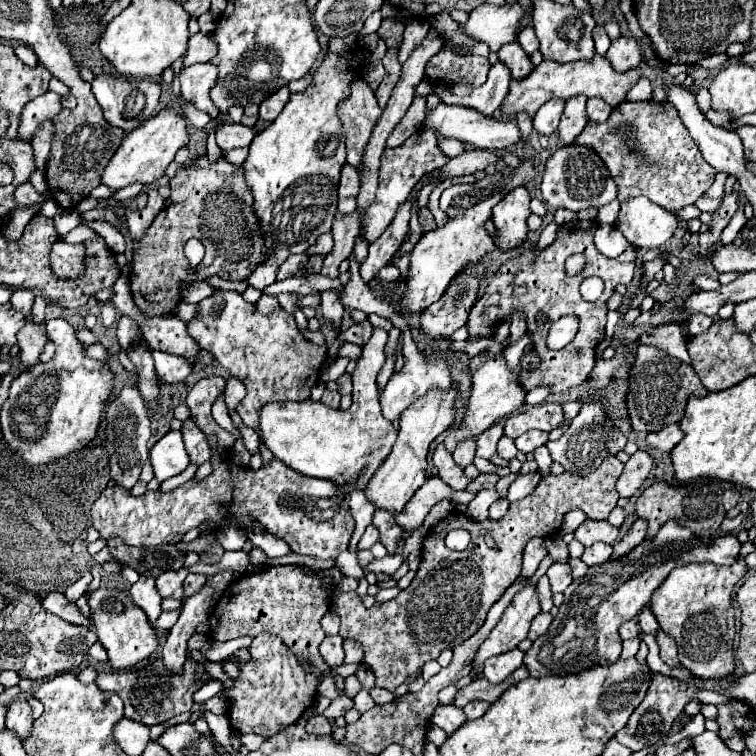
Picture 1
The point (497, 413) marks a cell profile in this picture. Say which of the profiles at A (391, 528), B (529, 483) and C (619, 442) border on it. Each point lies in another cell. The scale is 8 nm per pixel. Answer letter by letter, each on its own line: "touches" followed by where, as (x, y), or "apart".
A: apart
B: apart
C: apart

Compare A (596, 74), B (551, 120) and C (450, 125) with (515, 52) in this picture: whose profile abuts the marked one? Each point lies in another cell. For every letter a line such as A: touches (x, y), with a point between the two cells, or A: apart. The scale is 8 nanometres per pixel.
A: touches (525, 77)
B: apart
C: apart

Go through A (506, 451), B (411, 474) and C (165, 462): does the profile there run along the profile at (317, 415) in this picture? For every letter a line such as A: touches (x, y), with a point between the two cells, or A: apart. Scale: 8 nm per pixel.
A: apart
B: touches (382, 462)
C: apart

